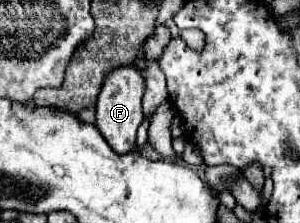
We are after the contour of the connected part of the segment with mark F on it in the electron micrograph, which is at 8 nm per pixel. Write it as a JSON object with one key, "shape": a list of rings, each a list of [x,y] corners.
{"shape":[[[130,65],[110,71],[102,83],[96,101],[96,127],[100,129],[104,139],[114,147],[116,153],[124,155],[136,149],[136,131],[144,119],[142,95],[144,95],[144,83],[140,79],[140,73]]]}

